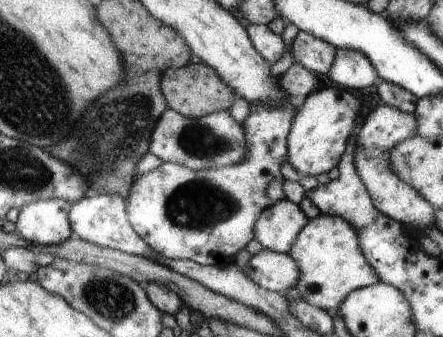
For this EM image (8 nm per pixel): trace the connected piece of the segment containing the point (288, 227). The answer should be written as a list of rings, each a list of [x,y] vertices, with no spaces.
[[[285,198],[276,202],[274,205],[267,207],[256,218],[254,238],[263,245],[263,249],[288,254],[295,242],[296,236],[299,234],[299,231],[307,223],[308,218],[301,210],[301,207]]]

